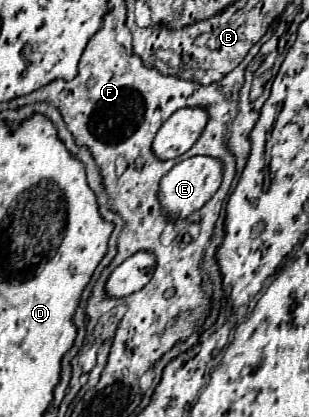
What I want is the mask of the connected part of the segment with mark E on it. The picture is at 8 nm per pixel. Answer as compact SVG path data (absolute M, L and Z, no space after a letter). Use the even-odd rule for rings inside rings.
M194 156L188 160L178 162L162 180L158 190L158 200L162 206L162 212L170 220L182 220L188 218L192 212L200 210L218 190L222 182L222 164L216 158L210 156Z

